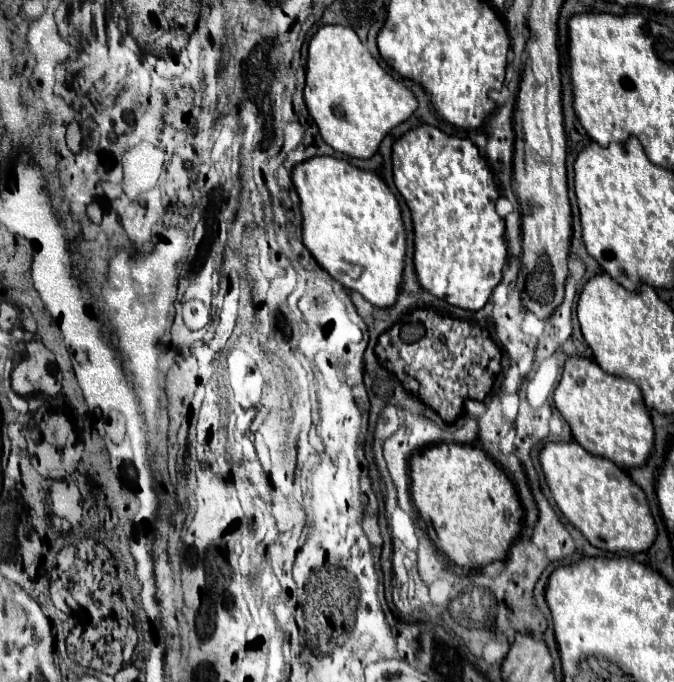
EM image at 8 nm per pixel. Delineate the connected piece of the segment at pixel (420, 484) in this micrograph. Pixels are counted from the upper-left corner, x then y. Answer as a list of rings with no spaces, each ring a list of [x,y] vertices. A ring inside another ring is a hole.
[[[442,442],[416,452],[410,460],[410,478],[416,510],[428,526],[430,540],[444,556],[448,556],[460,568],[482,568],[506,558],[512,540],[522,530],[524,510],[514,482],[508,478],[504,468],[498,466],[498,462],[492,460],[478,444]]]

